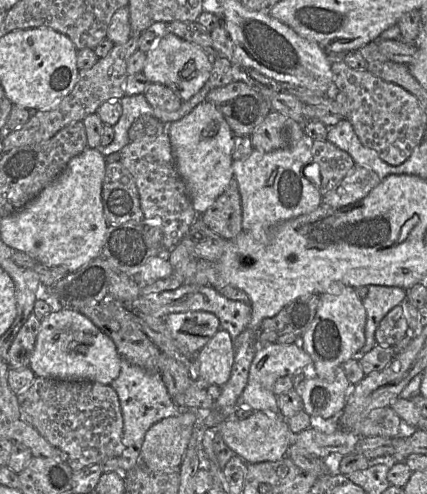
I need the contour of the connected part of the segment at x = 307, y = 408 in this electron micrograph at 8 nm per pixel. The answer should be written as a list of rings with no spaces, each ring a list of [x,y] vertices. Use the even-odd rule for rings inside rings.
[[[342,366],[336,368],[333,381],[308,378],[301,395],[303,409],[309,416],[333,417],[344,410],[352,387]]]

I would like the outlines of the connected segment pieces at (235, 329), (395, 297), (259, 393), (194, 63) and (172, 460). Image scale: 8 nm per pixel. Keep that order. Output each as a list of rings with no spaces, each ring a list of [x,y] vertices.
[[[184,283],[183,285],[174,290],[163,291],[160,293],[152,293],[148,295],[139,295],[131,303],[124,305],[128,306],[129,311],[131,310],[134,312],[134,309],[138,309],[138,311],[141,311],[142,313],[145,314],[149,314],[155,318],[164,318],[166,315],[170,313],[187,312],[187,311],[206,311],[213,313],[219,319],[221,329],[226,330],[230,334],[230,337],[234,345],[234,356],[235,356],[235,340],[240,335],[240,333],[242,333],[245,329],[248,328],[248,325],[251,320],[251,306],[249,304],[246,304],[242,301],[228,299],[222,294],[220,294],[212,286],[200,286],[192,283]]]
[[[368,286],[368,294],[363,299],[366,311],[365,344],[355,355],[359,360],[376,345],[375,332],[381,320],[396,306],[401,305],[407,295],[407,290],[394,286]]]
[[[298,341],[289,345],[273,343],[258,348],[250,365],[247,385],[237,401],[236,409],[242,404],[249,404],[254,411],[280,414],[277,396],[273,392],[275,382],[281,377],[292,377],[310,368],[313,368],[313,360]]]
[[[165,32],[160,34],[156,45],[146,53],[142,74],[150,83],[165,85],[176,93],[181,101],[188,101],[208,81],[212,66],[212,57],[199,46],[173,33]]]
[[[183,410],[179,416],[164,418],[146,432],[141,462],[152,471],[170,472],[180,466],[198,414]]]

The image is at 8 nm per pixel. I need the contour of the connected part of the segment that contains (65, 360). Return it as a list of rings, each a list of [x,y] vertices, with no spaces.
[[[78,310],[50,312],[40,321],[30,369],[38,377],[62,381],[95,381],[110,385],[120,374],[121,357],[113,340]]]

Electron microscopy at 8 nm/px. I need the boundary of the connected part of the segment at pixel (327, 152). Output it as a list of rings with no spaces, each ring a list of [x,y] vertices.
[[[328,140],[311,142],[311,153],[313,163],[319,166],[321,182],[317,189],[322,197],[333,190],[356,165],[348,153]]]

